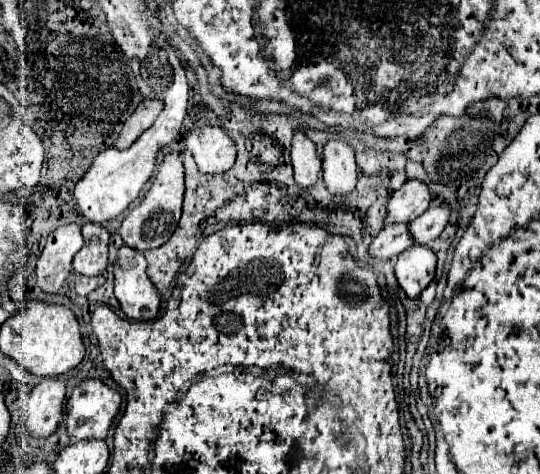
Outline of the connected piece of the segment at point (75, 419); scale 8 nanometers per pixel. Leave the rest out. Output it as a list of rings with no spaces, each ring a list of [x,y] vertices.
[[[100,380],[80,382],[66,402],[66,432],[76,440],[106,438],[122,396]]]

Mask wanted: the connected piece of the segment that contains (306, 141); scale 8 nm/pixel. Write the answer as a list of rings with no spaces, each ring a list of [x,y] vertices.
[[[298,130],[292,138],[292,166],[294,166],[294,178],[302,188],[310,188],[322,172],[322,160],[318,156],[316,144]]]

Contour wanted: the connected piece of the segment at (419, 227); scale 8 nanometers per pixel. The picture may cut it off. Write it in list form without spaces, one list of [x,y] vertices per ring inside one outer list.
[[[446,204],[430,206],[422,216],[410,222],[410,234],[418,244],[430,244],[440,236],[450,218],[450,208]]]

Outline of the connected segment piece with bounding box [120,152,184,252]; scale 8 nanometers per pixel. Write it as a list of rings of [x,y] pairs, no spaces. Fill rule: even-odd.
[[[172,152],[158,166],[152,178],[152,186],[146,192],[144,200],[138,206],[134,206],[122,220],[120,236],[124,244],[128,244],[130,248],[138,252],[146,252],[146,250],[160,248],[162,244],[166,244],[178,226],[178,220],[182,214],[182,198],[184,198],[184,164],[182,164],[180,154]]]

